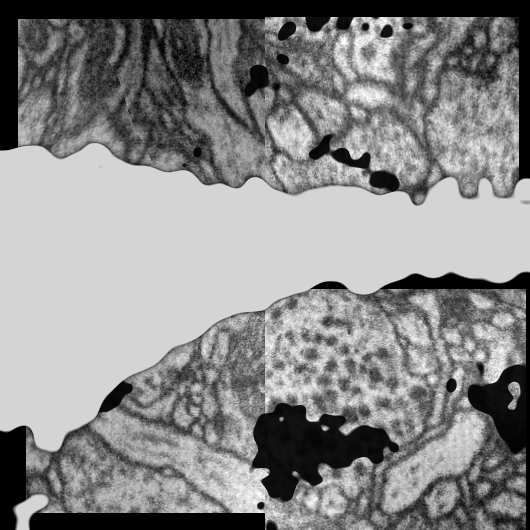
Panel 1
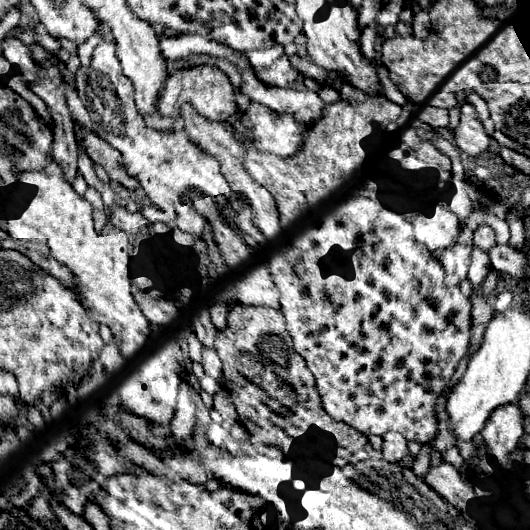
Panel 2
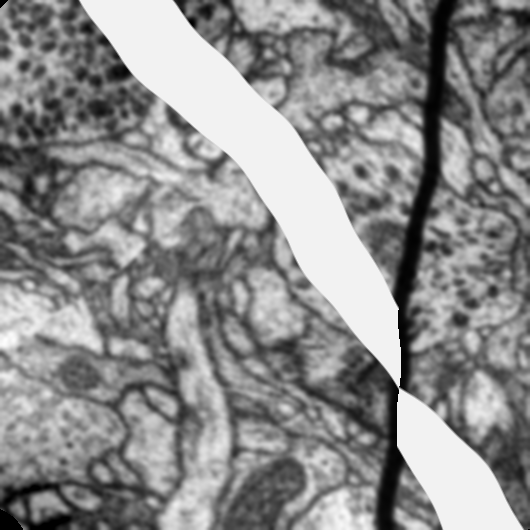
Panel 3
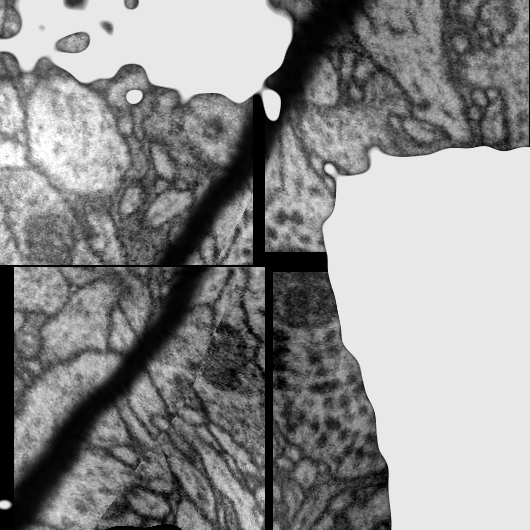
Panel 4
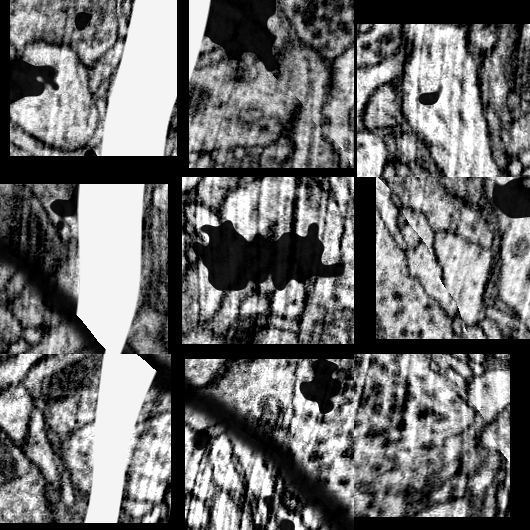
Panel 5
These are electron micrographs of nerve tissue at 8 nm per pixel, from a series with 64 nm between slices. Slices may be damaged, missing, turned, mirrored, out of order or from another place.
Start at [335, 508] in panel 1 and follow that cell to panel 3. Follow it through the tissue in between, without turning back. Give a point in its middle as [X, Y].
[472, 345]

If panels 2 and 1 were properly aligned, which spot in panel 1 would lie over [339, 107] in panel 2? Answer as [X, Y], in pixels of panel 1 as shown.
[367, 132]

